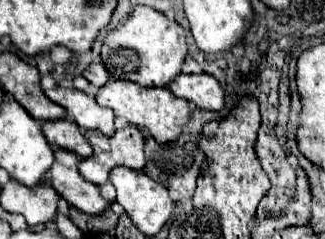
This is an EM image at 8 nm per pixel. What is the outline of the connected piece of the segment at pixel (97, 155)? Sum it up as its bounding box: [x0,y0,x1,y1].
[79,125,145,185]

